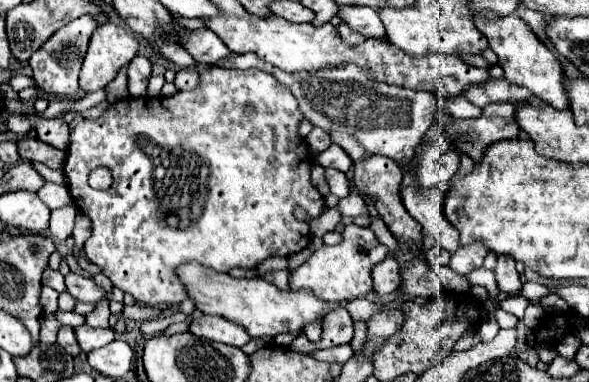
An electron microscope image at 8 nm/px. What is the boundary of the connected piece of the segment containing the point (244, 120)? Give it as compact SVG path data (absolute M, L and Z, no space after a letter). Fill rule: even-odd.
M204 67L198 71L200 75L200 83L198 87L194 87L192 91L178 91L172 97L140 97L140 99L122 99L112 103L100 119L96 121L88 121L82 119L76 123L76 127L70 133L70 147L66 151L66 165L64 165L64 173L68 179L68 189L72 193L74 203L78 205L78 209L90 217L92 221L92 235L90 239L84 243L84 251L86 257L104 269L104 275L110 277L110 281L114 283L114 287L128 291L134 295L134 299L138 303L144 303L148 307L160 307L160 305L178 305L180 301L186 299L186 291L184 285L180 285L174 269L182 263L188 261L200 261L202 265L218 271L218 273L228 273L234 267L246 267L252 269L256 265L260 265L264 259L272 257L272 255L280 255L280 257L288 257L292 253L302 251L308 243L310 243L310 225L304 221L298 221L294 217L294 207L302 207L308 211L310 219L320 217L326 211L326 203L324 197L318 193L318 189L314 187L314 183L310 181L310 169L312 169L312 155L308 149L306 139L300 135L298 125L302 123L304 115L298 109L298 101L296 97L280 83L276 81L270 73L260 71L260 69L222 69L222 67ZM96 167L108 167L112 171L114 183L110 189L106 191L94 191L92 187L88 187L88 175L92 169ZM200 179L208 179L208 191L206 191L206 201L204 201L204 209L200 211Z

